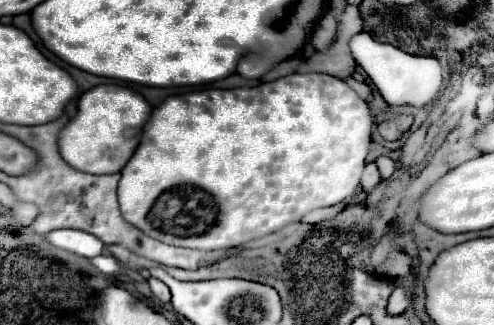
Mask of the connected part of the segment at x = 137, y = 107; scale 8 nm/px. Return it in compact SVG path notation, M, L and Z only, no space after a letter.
M97 85L85 91L79 97L75 119L71 119L59 135L61 157L83 173L119 173L135 153L151 111L149 101L129 87Z

